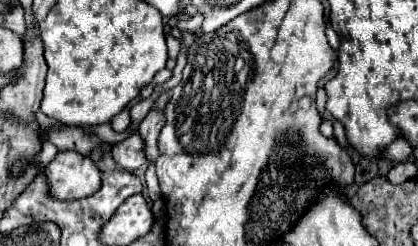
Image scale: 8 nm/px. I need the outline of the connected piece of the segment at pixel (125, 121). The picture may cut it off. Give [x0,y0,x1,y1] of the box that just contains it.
[111,107,130,133]

